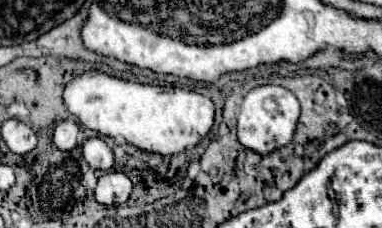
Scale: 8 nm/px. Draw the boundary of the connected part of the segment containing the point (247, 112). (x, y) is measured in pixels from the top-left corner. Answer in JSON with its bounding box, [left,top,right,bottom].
[238,84,300,154]

